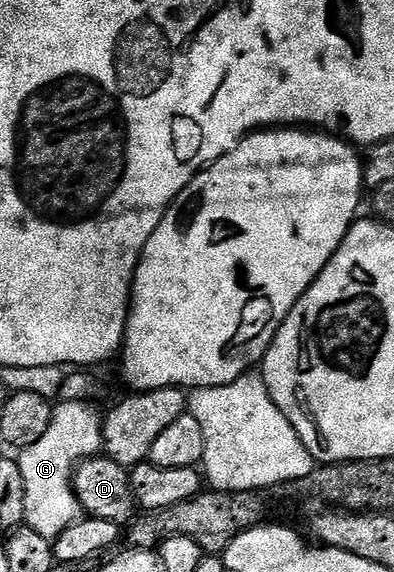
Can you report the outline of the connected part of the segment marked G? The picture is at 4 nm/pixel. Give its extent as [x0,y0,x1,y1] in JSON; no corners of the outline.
[19,400,103,542]

